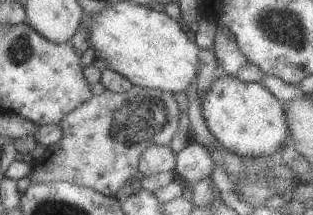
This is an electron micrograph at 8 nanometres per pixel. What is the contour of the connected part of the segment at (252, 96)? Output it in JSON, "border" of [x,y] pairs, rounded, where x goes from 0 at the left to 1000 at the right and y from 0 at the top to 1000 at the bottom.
{"border":[[[693,344],[665,423],[645,442],[639,512],[645,553],[693,670],[760,730],[885,735],[891,702],[920,665],[923,614],[904,535],[904,479],[824,381],[776,386],[751,353]]]}

